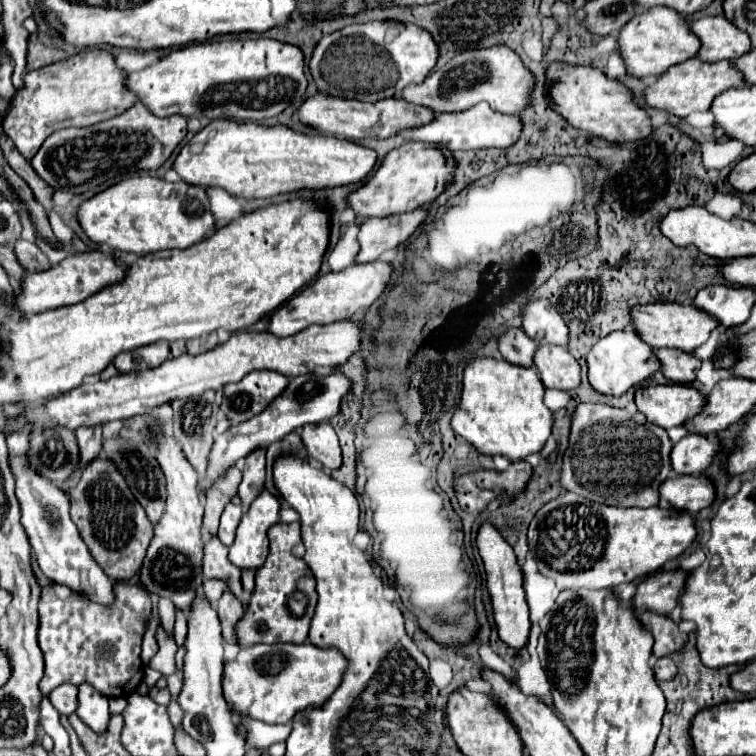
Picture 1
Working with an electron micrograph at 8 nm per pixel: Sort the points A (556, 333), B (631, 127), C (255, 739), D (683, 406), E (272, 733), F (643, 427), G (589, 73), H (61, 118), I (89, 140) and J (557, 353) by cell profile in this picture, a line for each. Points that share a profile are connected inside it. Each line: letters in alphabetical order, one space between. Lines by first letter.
A
B G
C E
D
F
H
I
J

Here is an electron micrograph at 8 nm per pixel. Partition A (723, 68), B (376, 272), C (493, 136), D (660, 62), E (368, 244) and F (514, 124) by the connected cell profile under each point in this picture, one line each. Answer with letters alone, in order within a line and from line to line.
A
B
C F
D
E

